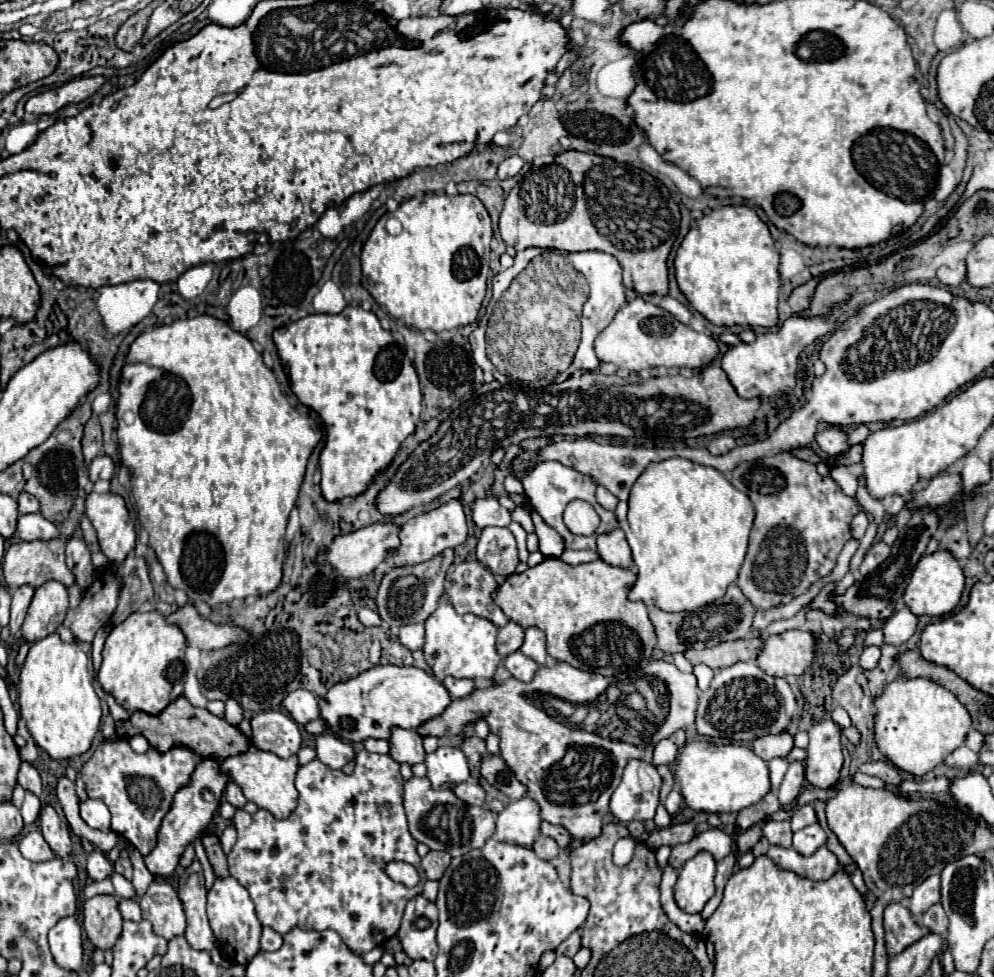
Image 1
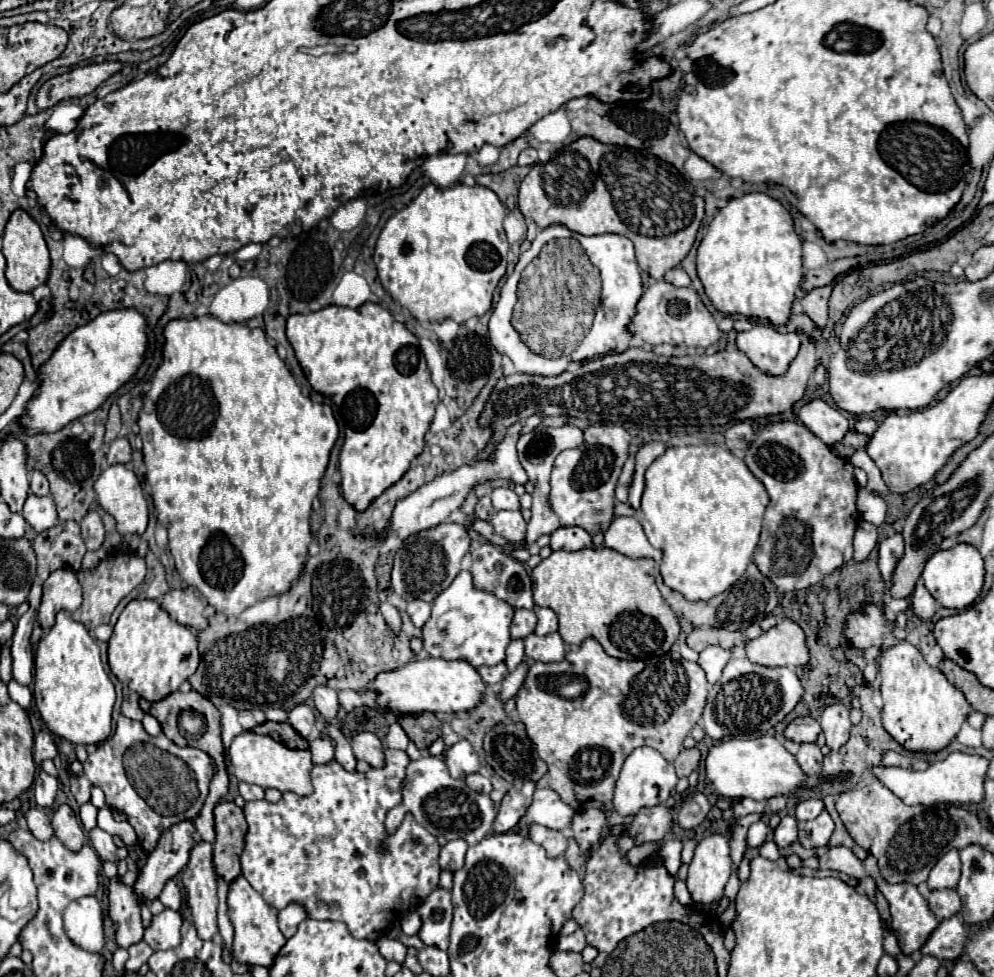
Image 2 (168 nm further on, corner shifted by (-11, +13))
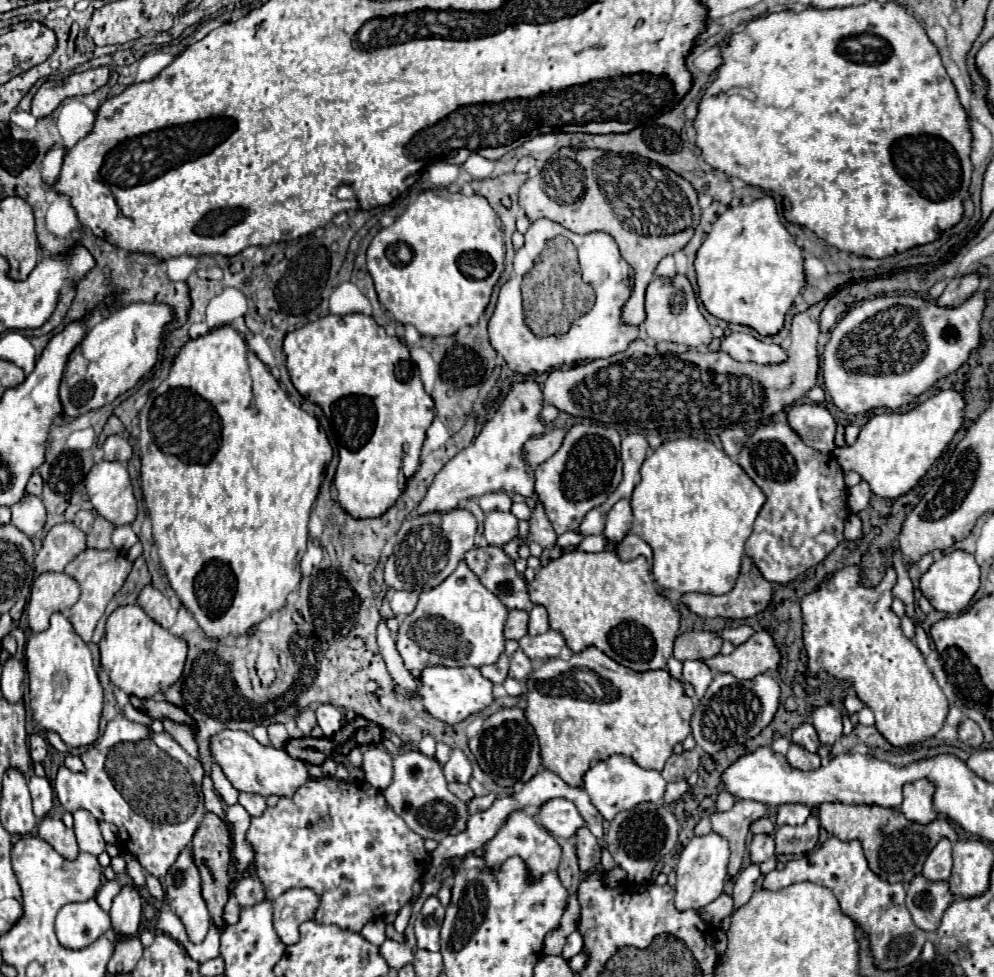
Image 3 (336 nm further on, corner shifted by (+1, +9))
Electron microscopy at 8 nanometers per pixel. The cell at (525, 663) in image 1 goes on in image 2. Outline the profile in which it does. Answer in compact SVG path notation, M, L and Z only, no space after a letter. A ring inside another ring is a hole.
M558 632L546 636L530 634L524 638L524 644L526 644L526 656L538 662L560 662L568 650Z

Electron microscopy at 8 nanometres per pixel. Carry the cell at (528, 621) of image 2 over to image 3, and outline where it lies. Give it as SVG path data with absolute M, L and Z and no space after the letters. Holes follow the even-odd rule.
M510 610L506 628L504 628L504 636L512 640L520 640L522 636L526 636L526 632L528 632L528 612Z

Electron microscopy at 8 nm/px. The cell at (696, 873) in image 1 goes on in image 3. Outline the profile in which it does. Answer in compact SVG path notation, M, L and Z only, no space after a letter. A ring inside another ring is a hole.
M706 834L706 836L694 836L688 846L682 850L678 866L676 866L676 908L678 910L698 910L706 904L710 904L714 898L718 898L724 890L724 878L726 878L726 866L728 866L728 842L720 838L718 834Z

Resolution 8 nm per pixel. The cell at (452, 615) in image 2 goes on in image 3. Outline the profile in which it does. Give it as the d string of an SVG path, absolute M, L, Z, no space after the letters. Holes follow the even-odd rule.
M460 562L456 574L452 574L448 582L420 594L416 610L400 624L396 648L412 676L418 676L424 666L480 668L496 662L504 652L502 630L506 614L506 606L480 584L480 580L468 570L466 562Z

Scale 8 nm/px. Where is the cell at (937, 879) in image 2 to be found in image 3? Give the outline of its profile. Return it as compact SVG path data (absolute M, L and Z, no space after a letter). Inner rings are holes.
M942 838L938 846L928 854L922 876L928 882L946 882L950 872L952 872L952 844L948 838Z

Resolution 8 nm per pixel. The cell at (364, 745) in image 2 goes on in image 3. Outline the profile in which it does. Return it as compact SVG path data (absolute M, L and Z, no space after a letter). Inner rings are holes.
M378 746L362 748L362 772L368 784L384 790L392 782L392 756Z

